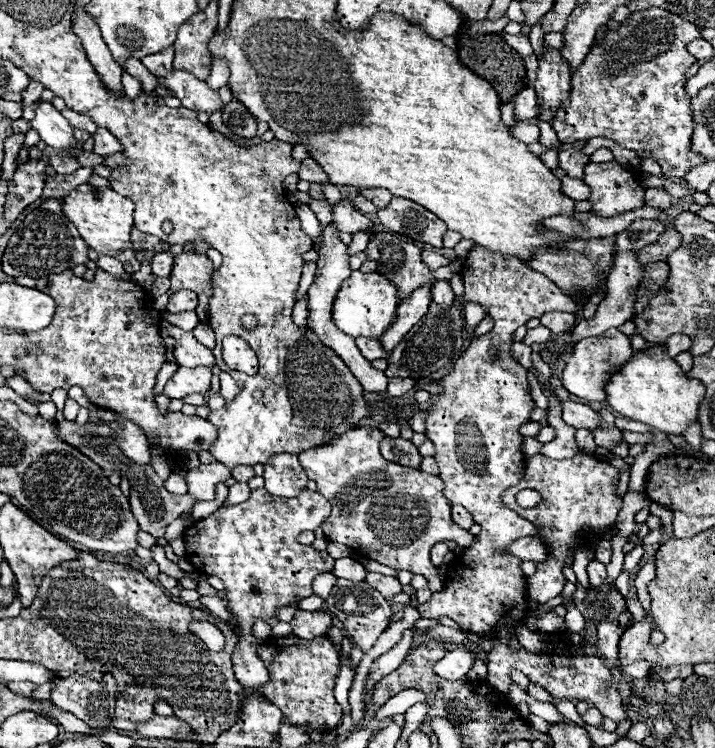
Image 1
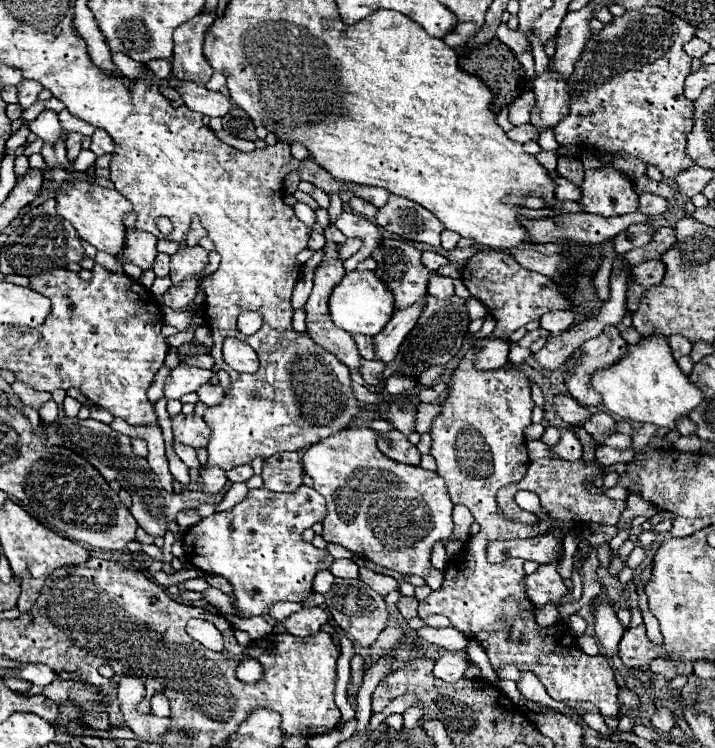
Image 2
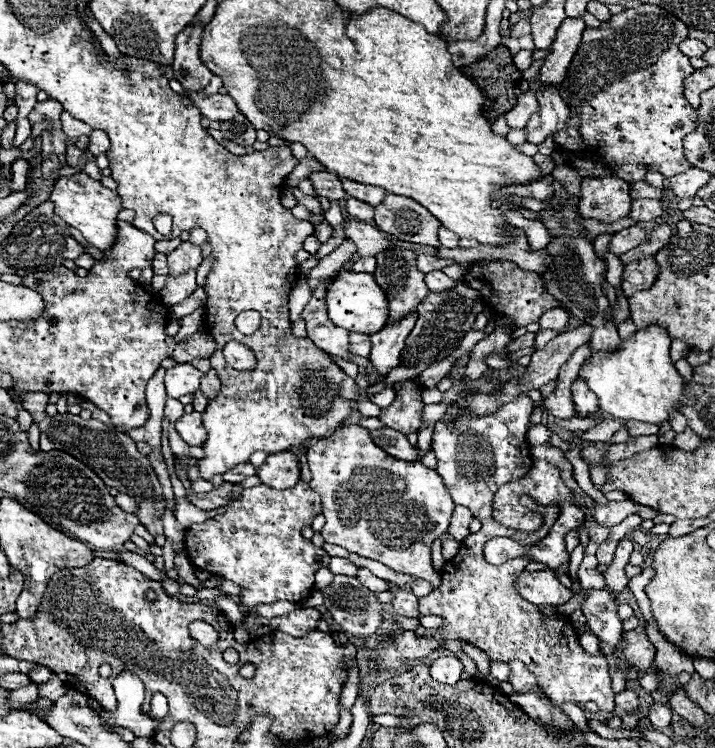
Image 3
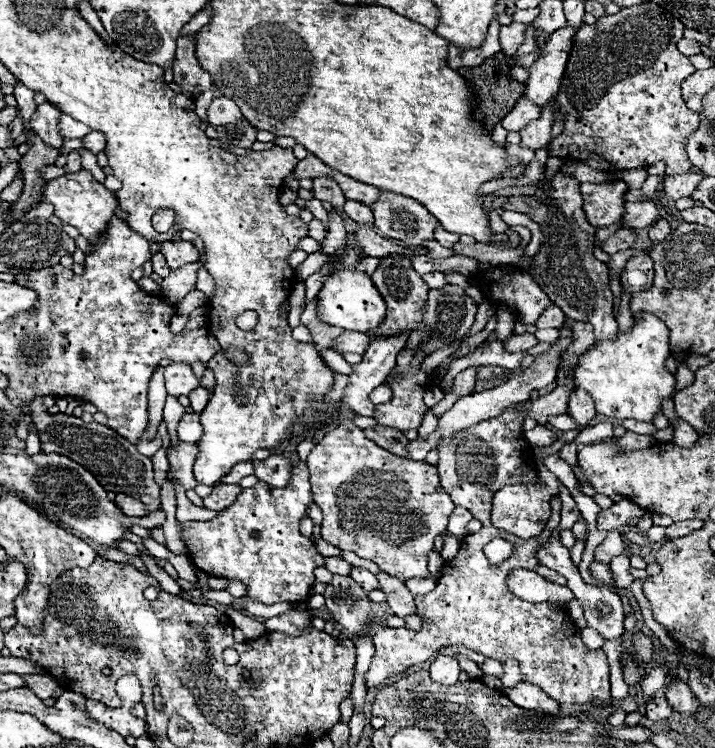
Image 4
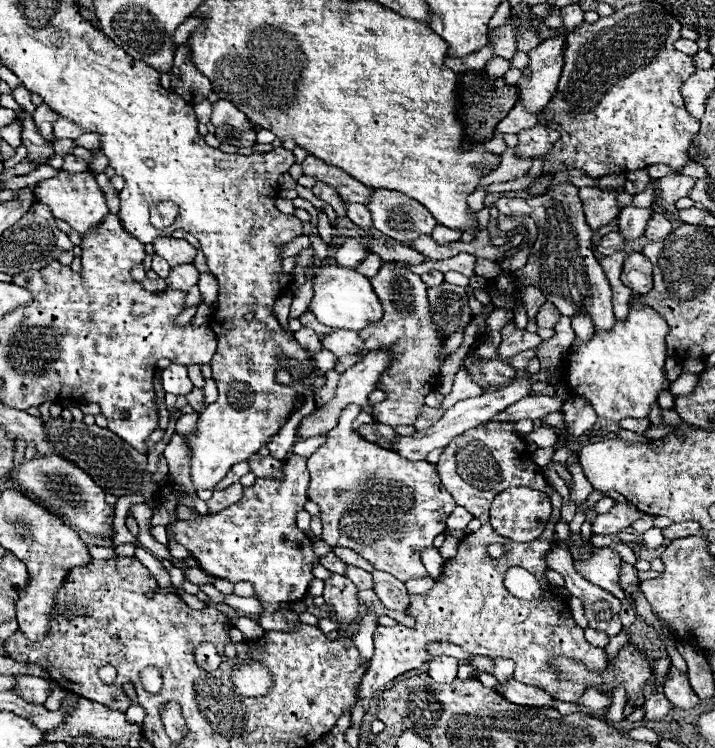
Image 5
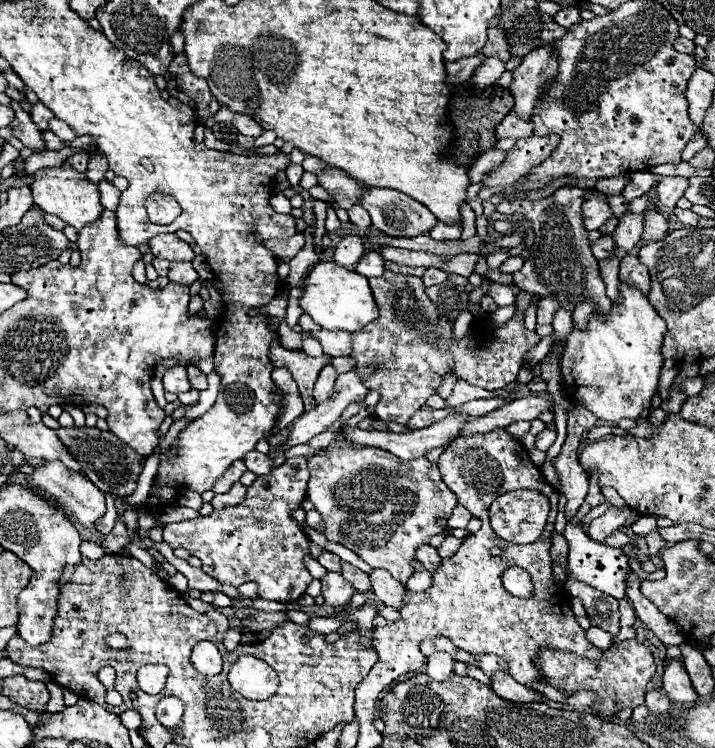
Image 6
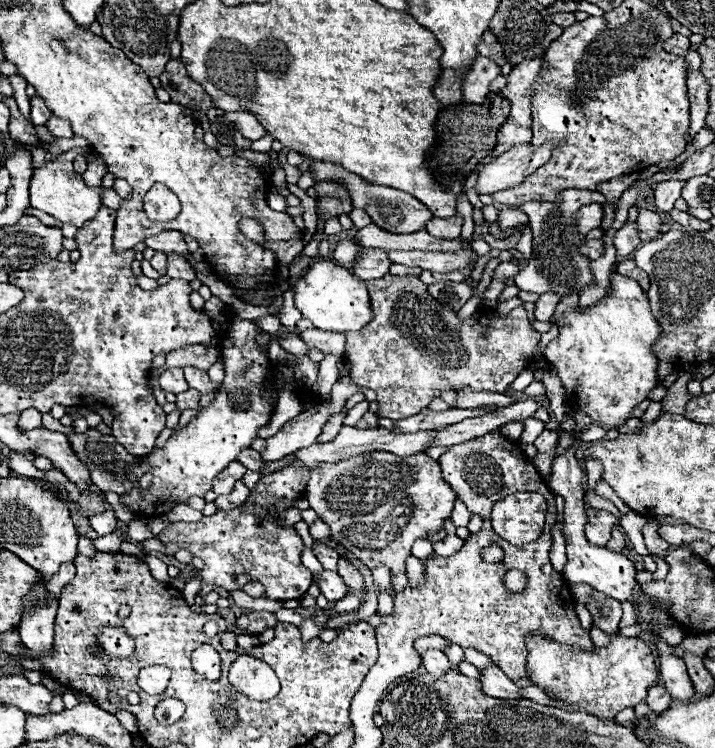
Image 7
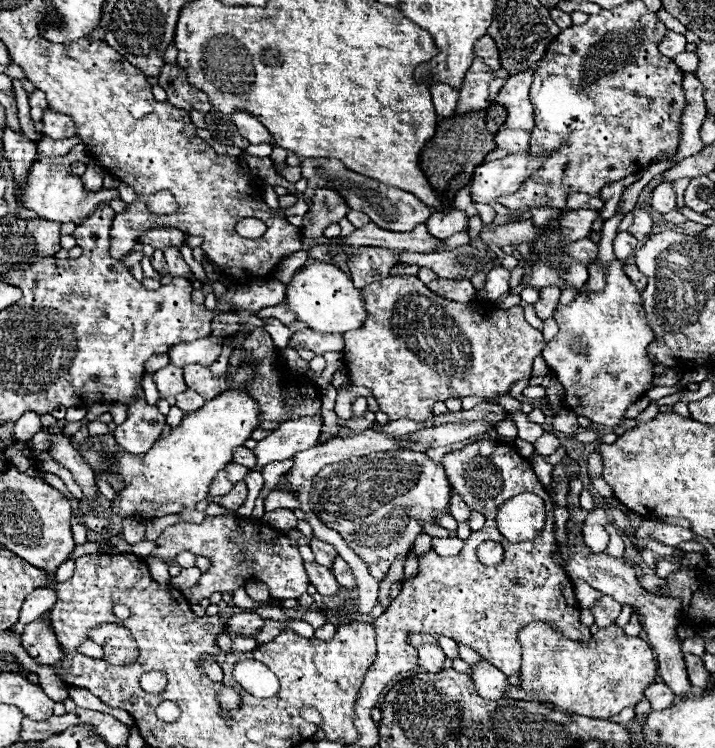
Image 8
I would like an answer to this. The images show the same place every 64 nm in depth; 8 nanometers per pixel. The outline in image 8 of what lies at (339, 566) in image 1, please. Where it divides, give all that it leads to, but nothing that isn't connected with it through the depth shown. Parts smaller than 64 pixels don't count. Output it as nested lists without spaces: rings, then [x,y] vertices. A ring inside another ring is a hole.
[[[312,538],[312,542],[310,542],[310,548],[312,548],[312,552],[314,552],[314,556],[316,556],[316,562],[318,562],[320,566],[332,568],[332,564],[334,564],[334,558],[336,558],[338,554],[336,554],[336,550],[334,550],[330,544],[326,544],[326,542],[320,542],[320,540]]]

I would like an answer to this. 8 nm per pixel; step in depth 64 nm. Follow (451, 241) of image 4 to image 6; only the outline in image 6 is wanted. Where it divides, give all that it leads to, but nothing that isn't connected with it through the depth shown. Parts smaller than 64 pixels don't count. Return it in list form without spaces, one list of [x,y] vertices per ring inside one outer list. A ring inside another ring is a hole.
[[[438,222],[434,230],[430,230],[430,236],[434,240],[458,240],[462,232],[462,226],[446,226],[444,222]]]

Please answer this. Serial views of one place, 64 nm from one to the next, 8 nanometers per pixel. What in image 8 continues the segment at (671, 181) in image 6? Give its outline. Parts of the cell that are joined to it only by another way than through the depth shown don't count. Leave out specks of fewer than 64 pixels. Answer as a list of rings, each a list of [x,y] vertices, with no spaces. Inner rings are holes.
[[[662,182],[652,192],[652,208],[660,214],[666,214],[676,208],[676,190],[672,182]]]

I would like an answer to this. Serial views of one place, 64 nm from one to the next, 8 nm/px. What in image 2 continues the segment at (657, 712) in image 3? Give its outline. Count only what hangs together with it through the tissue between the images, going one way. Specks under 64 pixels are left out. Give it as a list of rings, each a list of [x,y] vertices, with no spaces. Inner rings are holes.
[[[658,708],[656,714],[652,716],[652,726],[656,732],[670,732],[672,726],[674,726],[674,718],[672,718],[672,712],[666,710],[666,708]]]

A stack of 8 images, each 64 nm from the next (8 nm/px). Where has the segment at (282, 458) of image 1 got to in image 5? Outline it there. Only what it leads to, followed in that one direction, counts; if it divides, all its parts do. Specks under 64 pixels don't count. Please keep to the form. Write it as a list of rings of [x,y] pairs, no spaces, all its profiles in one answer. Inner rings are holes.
[[[254,454],[248,462],[250,462],[250,468],[256,474],[256,478],[270,478],[270,480],[276,480],[276,482],[280,482],[284,478],[284,474],[282,474],[284,460]]]

